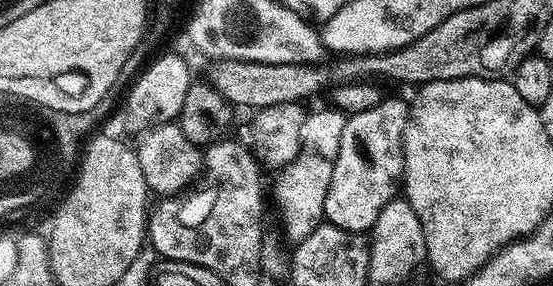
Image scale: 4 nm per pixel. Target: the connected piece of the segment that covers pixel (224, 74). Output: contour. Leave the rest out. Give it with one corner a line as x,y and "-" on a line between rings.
217,60
211,66
213,68
206,76
207,83
211,84
214,90
218,90
218,94
222,94
222,98
226,98
229,104
237,109
257,110
262,107
275,106
278,103
301,103
307,101
307,96
314,95
319,88
329,87
327,70
324,66
314,64

